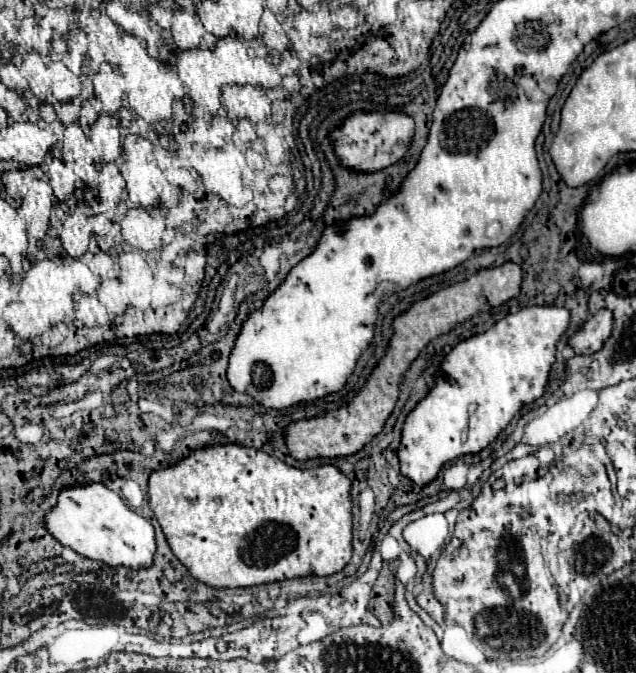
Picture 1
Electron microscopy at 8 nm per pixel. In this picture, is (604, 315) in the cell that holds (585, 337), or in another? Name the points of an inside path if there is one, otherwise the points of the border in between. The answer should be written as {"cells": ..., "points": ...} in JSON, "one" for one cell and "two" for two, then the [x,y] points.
{"cells":"one","points":[[594,337]]}

